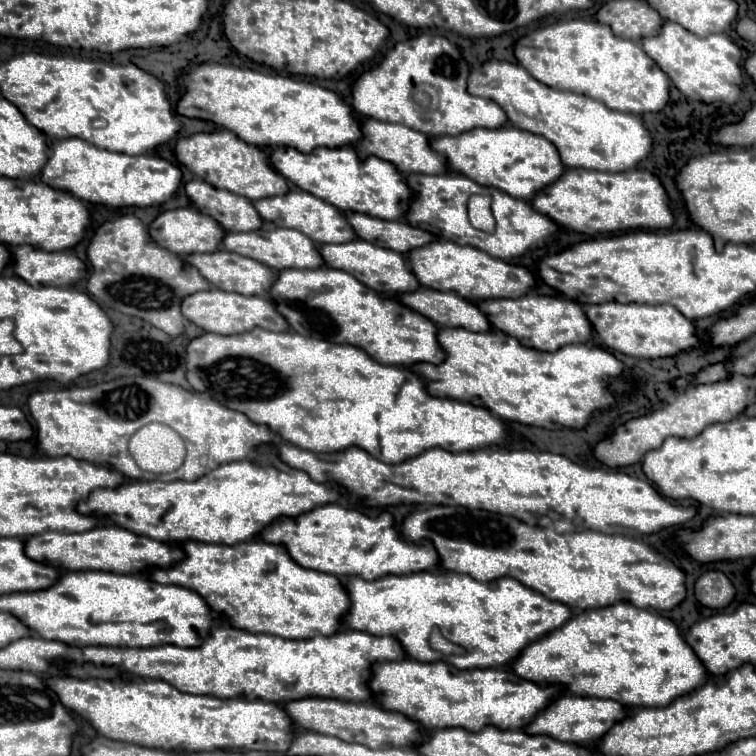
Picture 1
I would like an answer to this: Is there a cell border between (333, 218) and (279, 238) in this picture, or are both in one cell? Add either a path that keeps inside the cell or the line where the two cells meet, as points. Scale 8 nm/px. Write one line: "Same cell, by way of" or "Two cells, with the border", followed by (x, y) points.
Two cells, with the border (267, 226), (274, 228), (280, 227), (297, 229), (297, 231), (305, 233), (307, 237), (310, 237), (315, 243), (318, 243), (320, 246)

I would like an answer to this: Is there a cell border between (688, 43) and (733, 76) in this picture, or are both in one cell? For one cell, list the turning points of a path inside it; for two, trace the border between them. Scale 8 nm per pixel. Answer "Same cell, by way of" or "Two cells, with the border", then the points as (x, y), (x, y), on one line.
Same cell, by way of (728, 64)

